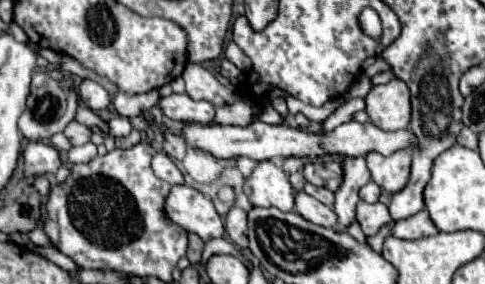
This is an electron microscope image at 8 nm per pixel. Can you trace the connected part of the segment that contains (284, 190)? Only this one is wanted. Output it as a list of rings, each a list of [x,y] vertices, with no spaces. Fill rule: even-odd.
[[[262,161],[244,183],[244,193],[252,207],[276,207],[280,211],[294,209],[294,189],[288,175],[274,161]]]

